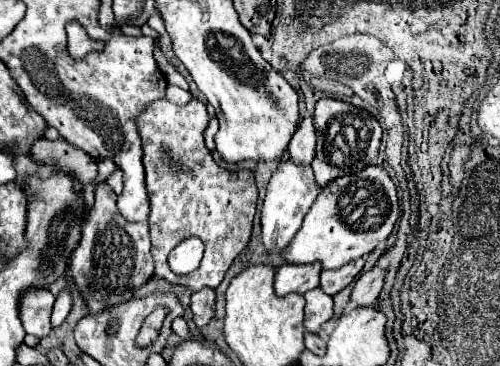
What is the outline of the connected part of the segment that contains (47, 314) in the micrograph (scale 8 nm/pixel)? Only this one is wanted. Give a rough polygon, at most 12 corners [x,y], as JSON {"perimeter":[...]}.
{"perimeter":[[27,289],[19,319],[39,339],[51,331],[53,293]]}

